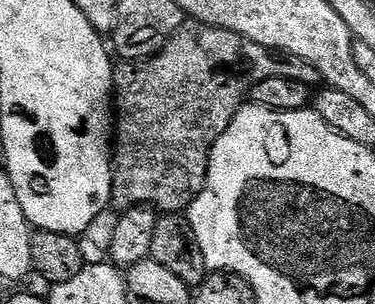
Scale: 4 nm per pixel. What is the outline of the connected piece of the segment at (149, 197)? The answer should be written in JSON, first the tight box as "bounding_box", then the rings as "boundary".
{"bounding_box":[111,21,322,213],"boundary":[[[196,21],[182,22],[181,28],[165,42],[165,48],[150,59],[118,62],[113,69],[115,134],[111,139],[111,154],[113,157],[112,206],[114,208],[117,206],[117,209],[128,209],[148,205],[161,213],[188,212],[190,205],[195,201],[195,197],[199,197],[199,193],[205,188],[207,169],[209,168],[209,154],[215,145],[215,141],[219,141],[219,137],[225,132],[227,125],[231,125],[235,113],[241,110],[252,87],[259,85],[259,81],[271,81],[272,79],[286,79],[287,81],[308,83],[310,85],[317,85],[322,82],[322,77],[315,69],[315,65],[311,65],[311,61],[303,61],[303,57],[295,57],[295,53],[271,49],[267,45],[259,45],[259,41],[251,41],[234,31],[228,31],[222,27],[209,27],[206,23]]]}

